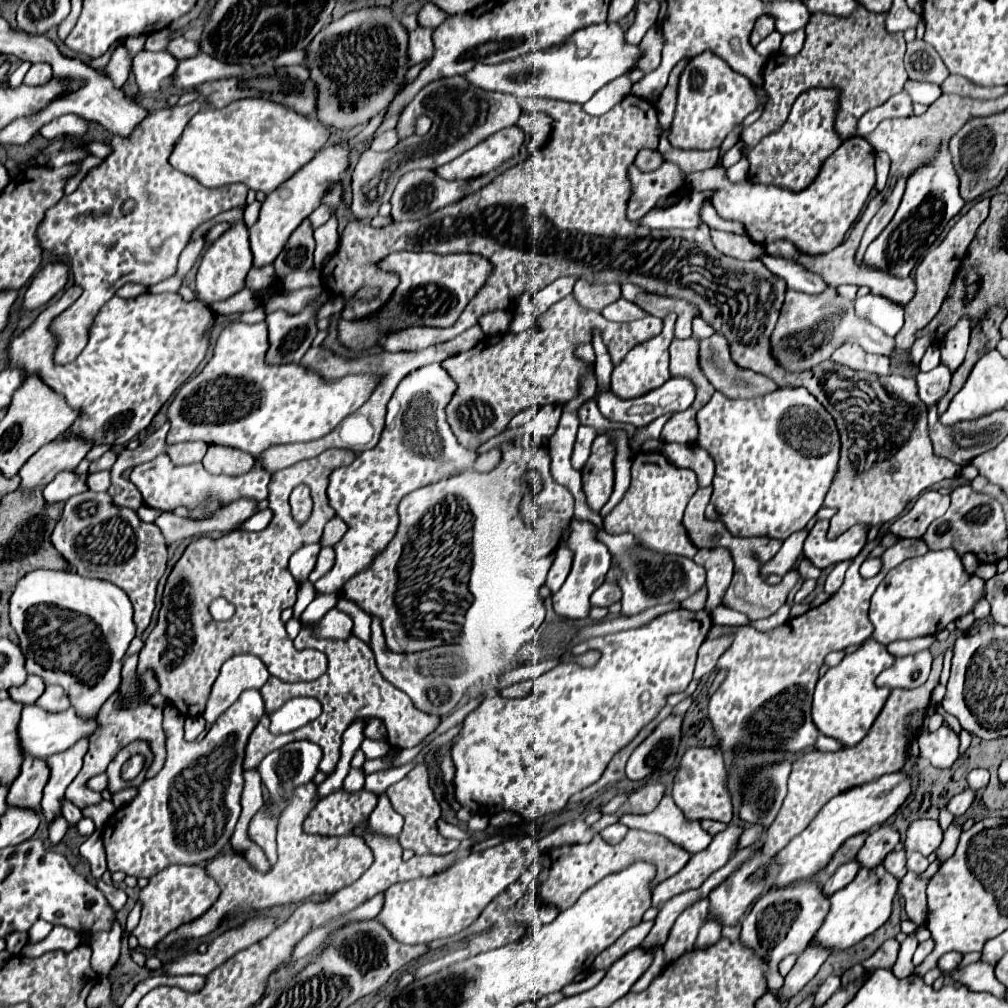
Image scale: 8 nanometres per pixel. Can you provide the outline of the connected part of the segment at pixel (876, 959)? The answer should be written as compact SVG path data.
M890 938L890 940L886 940L870 958L866 958L866 960L862 962L862 966L864 966L866 970L892 968L894 962L896 962L896 958L898 958L898 948L900 948L900 944L898 944L894 938Z

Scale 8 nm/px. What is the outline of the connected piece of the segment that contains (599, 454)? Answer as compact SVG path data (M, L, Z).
M608 434L596 436L592 454L582 468L584 494L588 498L588 506L596 512L606 504L614 486L614 456L616 444L612 444L612 438Z

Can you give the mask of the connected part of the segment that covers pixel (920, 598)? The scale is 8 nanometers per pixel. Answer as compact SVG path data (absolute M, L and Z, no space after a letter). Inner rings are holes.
M952 548L906 560L884 576L872 596L868 613L874 626L872 640L886 646L902 638L936 634L944 630L948 622L972 612L976 602L982 598L982 590L984 580L974 574L970 576Z

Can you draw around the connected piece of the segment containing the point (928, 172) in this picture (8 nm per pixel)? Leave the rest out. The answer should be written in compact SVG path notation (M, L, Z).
M942 144L940 150L916 168L908 176L904 198L892 218L892 222L882 230L882 234L868 246L864 254L864 262L868 266L876 266L880 270L892 272L894 276L908 278L912 268L916 266L918 256L924 256L934 240L940 236L944 226L952 216L956 216L964 206L964 200L958 194L958 174L954 170L948 146Z

